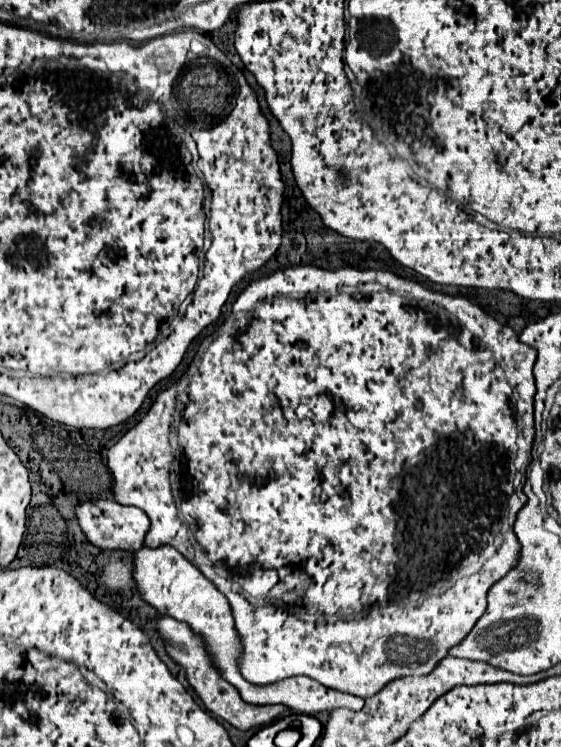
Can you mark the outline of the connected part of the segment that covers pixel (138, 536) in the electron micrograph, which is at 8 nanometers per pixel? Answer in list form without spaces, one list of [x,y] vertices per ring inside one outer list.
[[[90,500],[76,508],[76,518],[86,534],[86,538],[104,550],[140,550],[144,546],[144,536],[148,532],[150,520],[144,512],[132,506],[116,504],[114,500]]]

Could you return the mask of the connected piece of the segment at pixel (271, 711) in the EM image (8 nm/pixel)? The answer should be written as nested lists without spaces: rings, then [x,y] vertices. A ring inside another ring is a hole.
[[[160,616],[158,624],[158,634],[164,642],[164,648],[168,652],[168,656],[180,664],[184,670],[186,670],[186,680],[188,684],[194,688],[194,692],[200,696],[200,700],[204,702],[204,706],[224,718],[226,722],[230,722],[234,728],[238,730],[250,730],[250,728],[258,728],[258,726],[266,726],[270,722],[274,722],[286,708],[280,708],[280,706],[268,706],[268,708],[256,708],[252,704],[244,704],[244,700],[240,700],[240,694],[236,692],[236,688],[232,688],[232,684],[228,684],[220,672],[216,672],[216,668],[212,666],[210,658],[208,658],[208,652],[204,648],[204,644],[200,642],[200,638],[184,624],[184,622],[178,622],[170,616]]]

